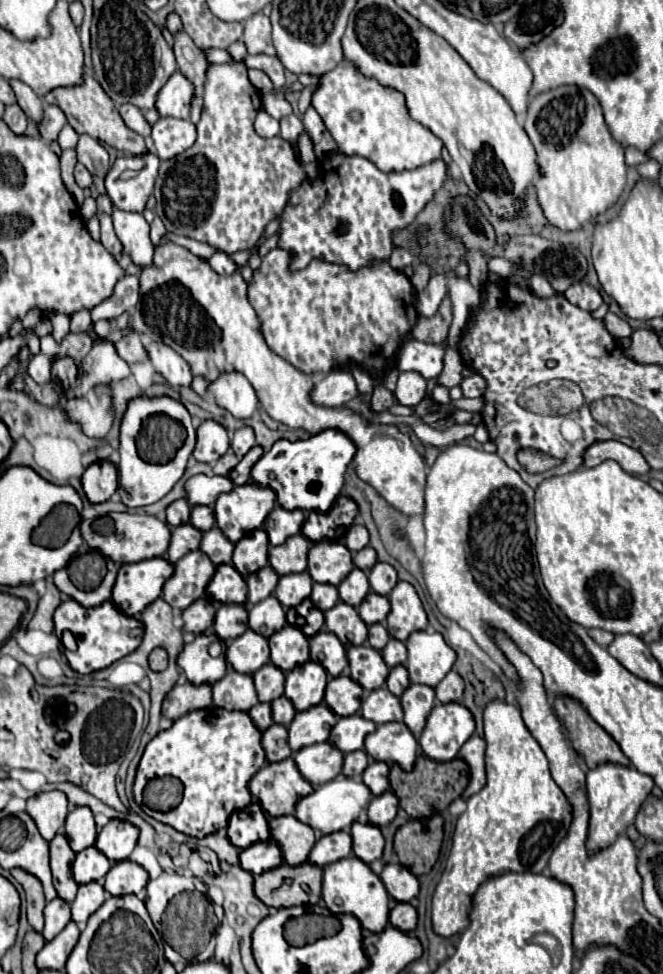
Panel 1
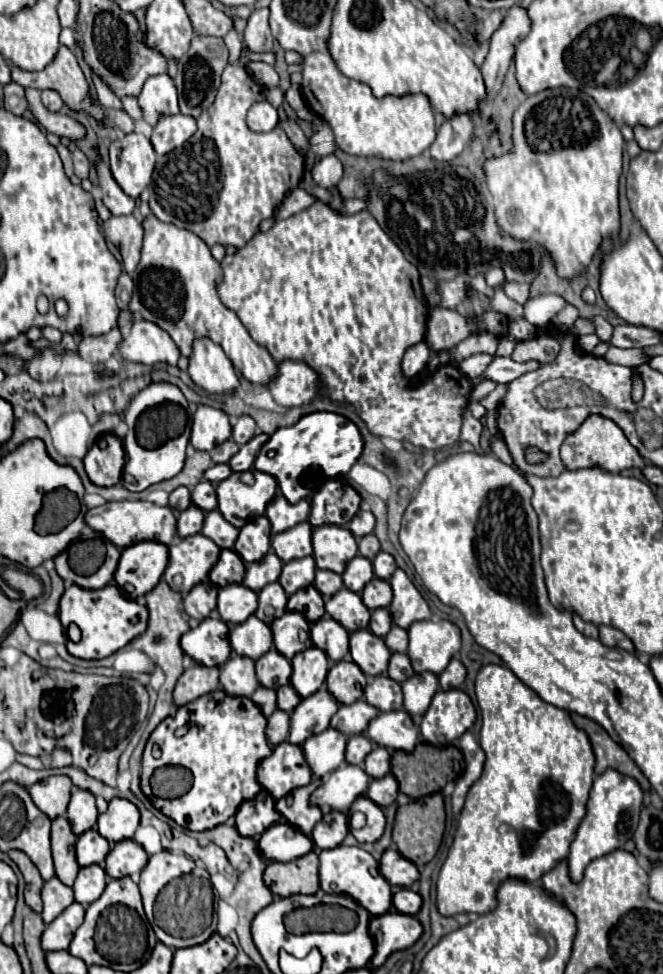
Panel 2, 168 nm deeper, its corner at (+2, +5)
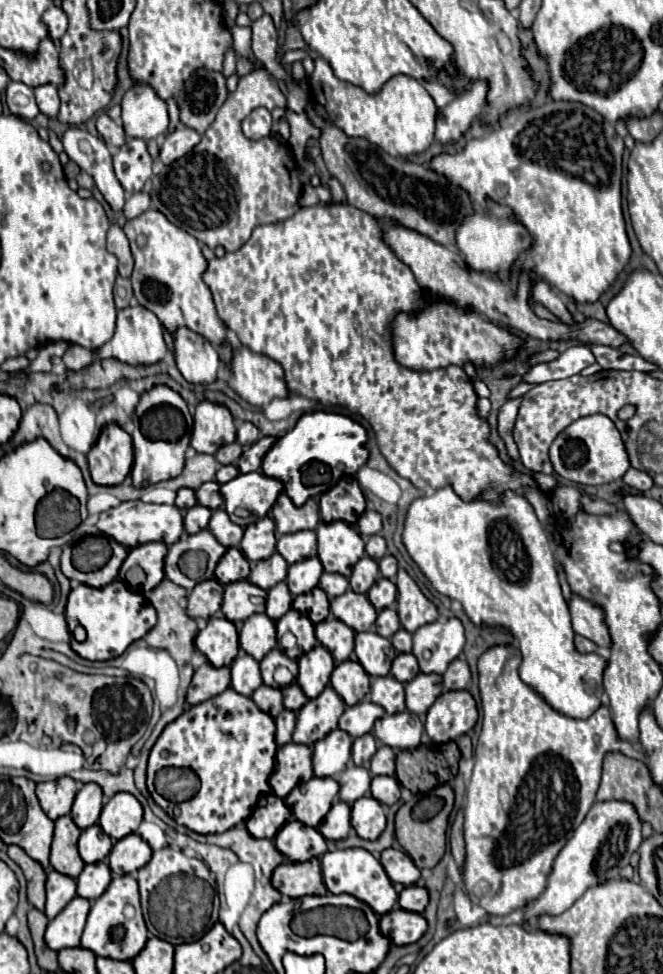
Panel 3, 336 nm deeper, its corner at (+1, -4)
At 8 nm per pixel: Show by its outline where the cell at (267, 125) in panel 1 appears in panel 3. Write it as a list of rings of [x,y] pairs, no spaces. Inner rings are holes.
[[[266,108],[252,110],[242,122],[242,132],[250,140],[266,138],[266,136],[270,136],[270,130],[272,130],[272,116]]]

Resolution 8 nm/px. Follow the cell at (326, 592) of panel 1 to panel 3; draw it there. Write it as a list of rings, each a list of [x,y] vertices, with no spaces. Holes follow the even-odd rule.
[[[324,572],[318,586],[328,594],[328,598],[336,598],[336,596],[344,594],[350,584],[348,584],[348,580],[346,580],[344,576],[340,576],[340,574],[328,574],[328,572]]]

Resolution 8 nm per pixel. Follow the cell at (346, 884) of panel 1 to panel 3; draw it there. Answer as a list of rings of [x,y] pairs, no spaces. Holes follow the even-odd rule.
[[[348,848],[348,850],[336,850],[336,852],[326,852],[322,858],[322,878],[332,894],[352,894],[358,900],[366,902],[376,914],[386,914],[388,910],[394,908],[398,894],[386,876],[382,864],[362,848]]]

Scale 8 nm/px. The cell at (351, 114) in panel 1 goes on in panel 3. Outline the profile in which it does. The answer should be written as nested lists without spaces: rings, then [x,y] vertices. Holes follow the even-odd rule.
[[[316,58],[314,64],[316,68],[314,74],[310,76],[314,98],[316,102],[324,102],[328,118],[332,118],[332,124],[340,126],[340,130],[344,130],[344,134],[348,134],[350,138],[364,138],[380,146],[384,152],[388,152],[394,158],[408,158],[422,154],[434,142],[434,124],[436,124],[438,108],[432,96],[426,92],[426,88],[414,78],[394,76],[382,86],[378,94],[368,94],[350,82],[340,82],[324,58]],[[336,84],[348,84],[348,88],[344,88],[344,92],[338,92],[334,96],[332,86]]]

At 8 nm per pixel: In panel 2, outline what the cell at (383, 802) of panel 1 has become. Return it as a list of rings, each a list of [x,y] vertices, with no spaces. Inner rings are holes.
[[[387,773],[385,777],[379,777],[379,779],[373,779],[371,781],[369,791],[367,791],[367,797],[371,801],[375,801],[377,805],[387,807],[387,805],[391,805],[397,799],[397,793],[399,793],[397,779],[391,773]]]

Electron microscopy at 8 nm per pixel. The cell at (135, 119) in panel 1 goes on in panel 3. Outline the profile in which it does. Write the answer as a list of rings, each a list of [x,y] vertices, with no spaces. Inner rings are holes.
[[[100,114],[98,120],[96,120],[96,128],[100,132],[100,136],[104,138],[104,142],[108,146],[116,146],[120,148],[124,142],[126,142],[126,134],[124,134],[124,128],[118,126],[108,114]]]

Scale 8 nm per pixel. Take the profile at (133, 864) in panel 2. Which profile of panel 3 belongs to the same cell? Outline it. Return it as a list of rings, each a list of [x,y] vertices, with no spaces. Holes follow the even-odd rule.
[[[130,834],[118,842],[114,842],[110,854],[108,854],[108,868],[118,874],[132,874],[148,864],[148,858],[152,858],[150,846],[138,836]]]

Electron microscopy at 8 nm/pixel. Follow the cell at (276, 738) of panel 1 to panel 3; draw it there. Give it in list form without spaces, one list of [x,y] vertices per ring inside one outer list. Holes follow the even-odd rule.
[[[282,710],[276,716],[276,744],[278,746],[284,746],[292,740],[294,724],[296,724],[296,714],[290,710]]]

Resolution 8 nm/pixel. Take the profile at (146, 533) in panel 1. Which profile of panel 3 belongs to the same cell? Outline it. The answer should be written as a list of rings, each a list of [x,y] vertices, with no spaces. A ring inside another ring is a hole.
[[[120,502],[116,508],[110,508],[100,514],[96,528],[120,542],[124,548],[136,548],[140,544],[148,542],[164,542],[170,546],[172,542],[178,542],[184,528],[182,528],[182,514],[176,506],[166,506],[166,504],[146,504],[146,502]]]

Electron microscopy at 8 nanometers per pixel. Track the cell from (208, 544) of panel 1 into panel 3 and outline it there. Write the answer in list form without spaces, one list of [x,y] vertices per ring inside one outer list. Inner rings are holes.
[[[218,508],[218,510],[212,512],[208,530],[210,530],[210,532],[214,534],[214,538],[216,538],[222,546],[226,546],[226,548],[238,548],[238,546],[240,546],[240,540],[242,540],[242,536],[244,536],[244,530],[242,530],[238,524],[234,524],[222,508]]]

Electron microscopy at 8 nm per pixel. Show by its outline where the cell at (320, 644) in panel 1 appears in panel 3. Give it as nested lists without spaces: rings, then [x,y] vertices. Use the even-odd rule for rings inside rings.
[[[328,618],[316,624],[316,638],[324,648],[330,650],[336,664],[350,660],[350,654],[354,650],[354,630],[350,630],[338,618]]]

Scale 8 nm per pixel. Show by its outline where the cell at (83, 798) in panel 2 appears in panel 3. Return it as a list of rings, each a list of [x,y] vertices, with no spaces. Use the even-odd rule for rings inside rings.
[[[84,784],[80,792],[76,794],[74,806],[72,806],[72,820],[80,830],[86,830],[94,826],[102,812],[102,790],[98,784]]]

